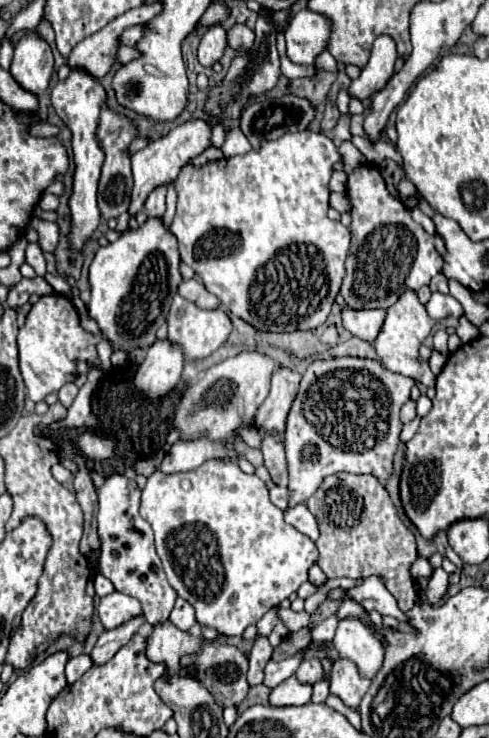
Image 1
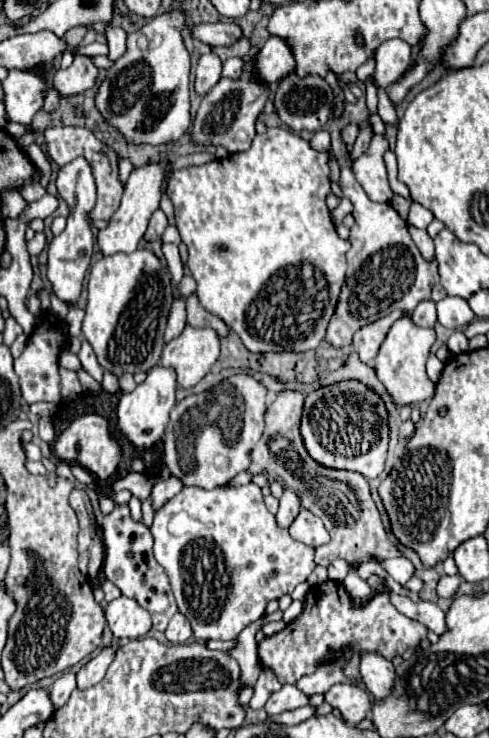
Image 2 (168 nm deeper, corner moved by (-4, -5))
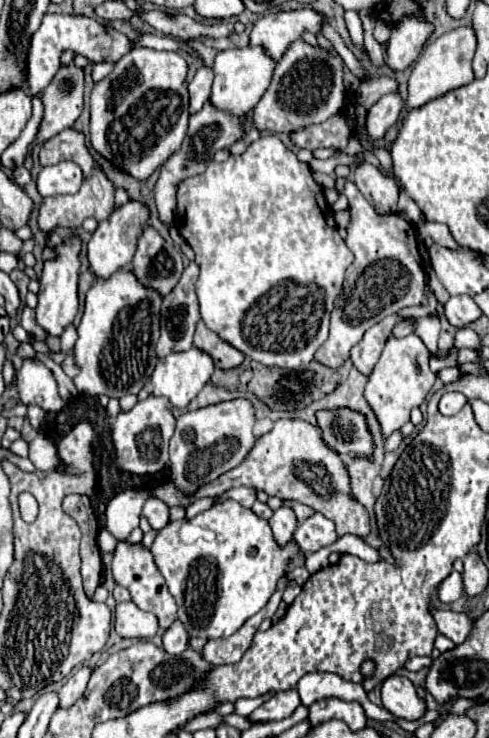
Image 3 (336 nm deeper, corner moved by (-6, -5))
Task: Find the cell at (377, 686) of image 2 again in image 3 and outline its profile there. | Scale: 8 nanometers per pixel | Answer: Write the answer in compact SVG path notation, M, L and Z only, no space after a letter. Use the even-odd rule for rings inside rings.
M389 676L381 684L383 706L397 718L417 720L425 714L425 702L419 700L413 682L407 676Z

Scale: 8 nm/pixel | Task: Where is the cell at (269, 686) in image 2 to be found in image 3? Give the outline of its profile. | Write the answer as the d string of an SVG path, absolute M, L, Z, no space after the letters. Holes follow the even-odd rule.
M267 692L263 696L257 696L257 698L241 698L235 702L235 714L241 714L241 716L249 716L255 708L259 708L263 702L267 702L275 692Z

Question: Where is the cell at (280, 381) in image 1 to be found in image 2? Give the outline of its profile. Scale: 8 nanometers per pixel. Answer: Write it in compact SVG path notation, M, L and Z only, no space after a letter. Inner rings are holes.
M291 390L277 394L275 402L265 412L265 432L251 452L253 462L247 472L253 476L263 474L267 476L269 484L279 482L283 488L293 490L299 496L301 506L323 520L331 534L331 542L315 550L315 562L319 566L329 566L335 558L345 558L349 564L357 564L369 562L371 558L401 556L397 548L389 542L387 532L381 526L381 516L371 500L365 476L351 470L321 466L307 454L299 432L301 412L303 394Z

